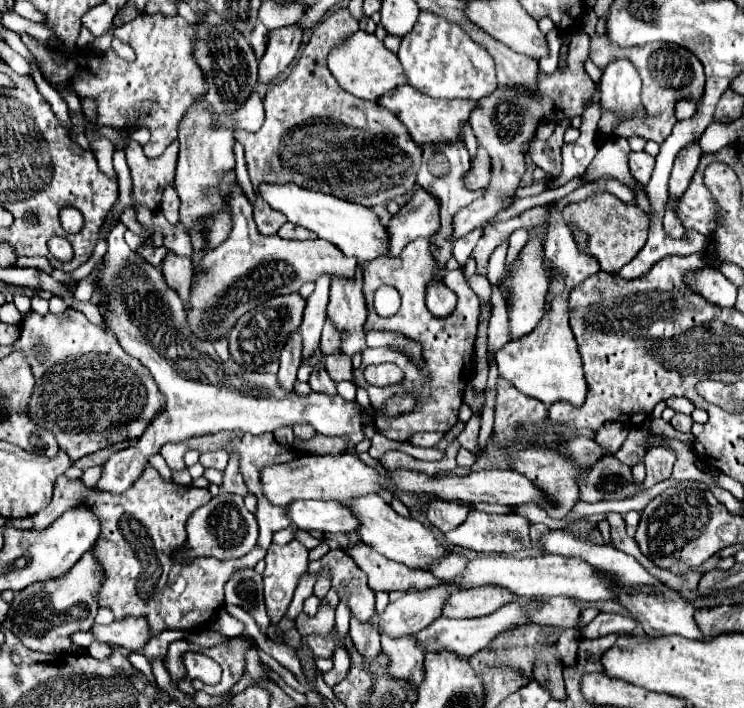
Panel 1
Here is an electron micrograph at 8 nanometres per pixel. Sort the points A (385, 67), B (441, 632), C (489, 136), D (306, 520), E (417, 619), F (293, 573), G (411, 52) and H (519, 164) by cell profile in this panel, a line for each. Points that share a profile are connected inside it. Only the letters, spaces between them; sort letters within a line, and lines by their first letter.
A
B
C H
D
E
F
G

